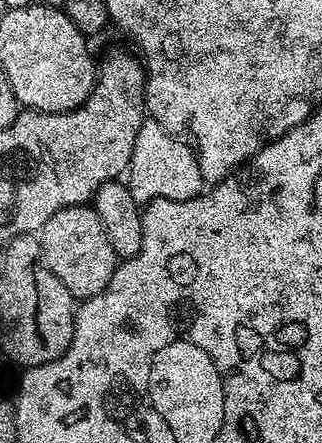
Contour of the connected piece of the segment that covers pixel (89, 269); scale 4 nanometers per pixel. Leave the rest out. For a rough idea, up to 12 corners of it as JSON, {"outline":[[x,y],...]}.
{"outline":[[65,207],[42,226],[43,264],[79,300],[120,262],[98,212]]}

